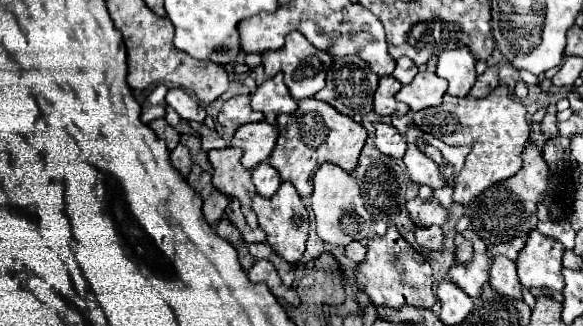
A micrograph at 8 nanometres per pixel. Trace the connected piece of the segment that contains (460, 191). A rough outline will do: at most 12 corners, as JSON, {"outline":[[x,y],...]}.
{"outline":[[505,86],[413,114],[471,152],[453,200],[471,202],[521,168],[531,126]]}

